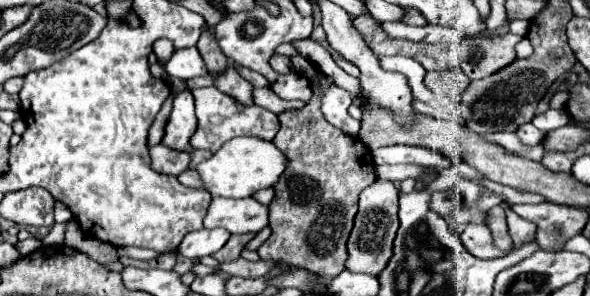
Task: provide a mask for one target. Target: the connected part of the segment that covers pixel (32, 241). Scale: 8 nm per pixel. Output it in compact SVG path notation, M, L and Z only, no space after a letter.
M30 237L30 239L24 239L24 241L16 243L16 249L22 253L22 257L30 255L32 251L36 251L36 249L40 249L40 247L42 247L42 243L40 243L36 237Z

